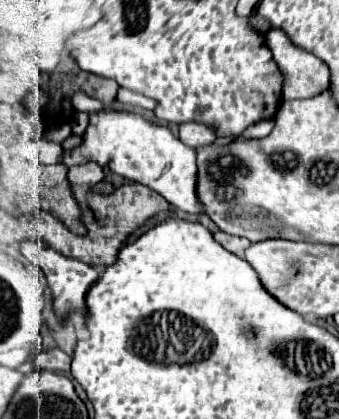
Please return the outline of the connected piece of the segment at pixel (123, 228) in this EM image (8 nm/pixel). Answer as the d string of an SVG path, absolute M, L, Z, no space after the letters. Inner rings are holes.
M90 161L90 163L84 163L84 165L74 165L68 169L68 179L78 179L80 185L78 189L74 187L74 195L82 207L82 213L84 213L84 223L88 227L88 233L86 237L78 237L74 233L70 233L68 229L62 227L62 223L58 223L56 219L52 217L42 217L38 219L38 235L40 235L40 241L46 241L48 247L52 247L54 251L62 253L64 257L72 257L72 259L78 259L86 265L96 265L96 267L108 267L108 265L114 265L116 259L118 259L118 253L120 249L126 245L128 237L140 229L148 219L160 215L160 213L172 213L172 205L166 203L166 199L162 199L156 191L148 189L146 185L140 185L140 183L128 183L128 185L122 185L116 189L116 193L112 195L94 195L90 193L90 187L104 179L104 171L98 163Z

